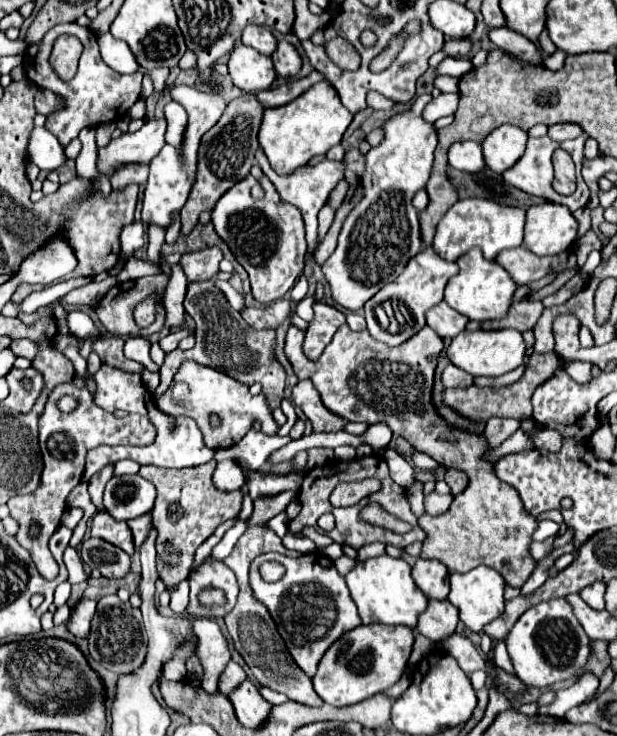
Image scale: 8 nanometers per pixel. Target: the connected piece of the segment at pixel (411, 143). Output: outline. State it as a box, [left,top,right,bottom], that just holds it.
[322,94,438,310]

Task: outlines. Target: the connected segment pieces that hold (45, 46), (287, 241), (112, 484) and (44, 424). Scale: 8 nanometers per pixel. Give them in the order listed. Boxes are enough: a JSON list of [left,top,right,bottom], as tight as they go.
[[24,22,142,146],[212,176,306,304],[104,474,156,520],[8,372,156,578]]

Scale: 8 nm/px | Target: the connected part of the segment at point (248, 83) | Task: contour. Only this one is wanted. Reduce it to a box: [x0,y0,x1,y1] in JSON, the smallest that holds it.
[228,44,276,94]

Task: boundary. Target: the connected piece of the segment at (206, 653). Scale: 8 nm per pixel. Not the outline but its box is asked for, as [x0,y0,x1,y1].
[194,618,230,694]

